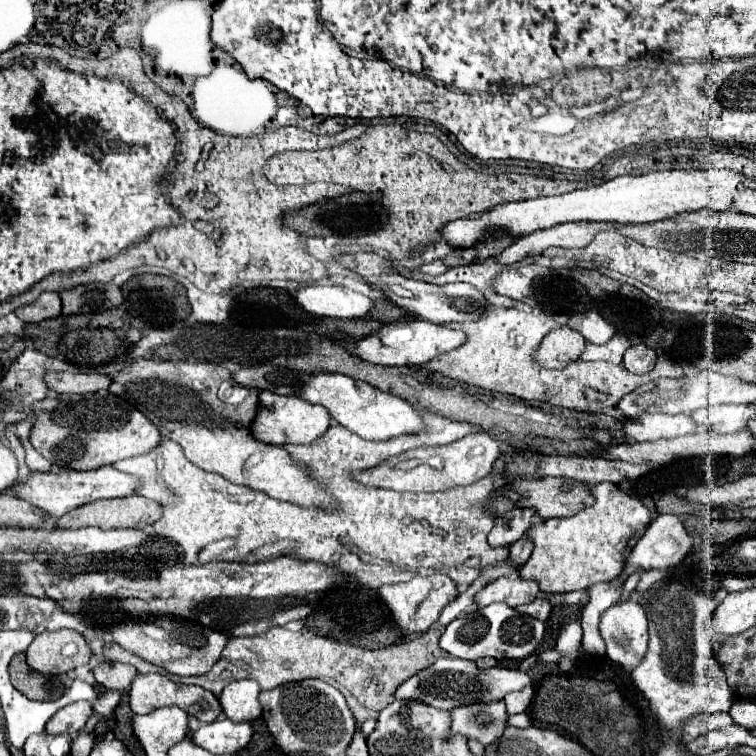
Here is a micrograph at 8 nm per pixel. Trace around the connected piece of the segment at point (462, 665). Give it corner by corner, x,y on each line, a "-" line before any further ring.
438,658
434,664
430,664
426,670
420,670
418,674
410,676
406,682
398,686
398,692
394,692
396,700
416,700
440,710
452,710
456,706
472,704
472,702
492,702
502,700
508,692
522,690
524,686
532,686
532,678
528,674
520,674
518,670
508,668
488,668
482,670
470,660
460,658

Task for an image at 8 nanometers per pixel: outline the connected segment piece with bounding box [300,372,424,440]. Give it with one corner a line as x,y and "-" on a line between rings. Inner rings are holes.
312,372
304,376
302,382
302,400
310,404
324,406
332,418
336,418
344,428
366,440
390,440
400,434
416,434
424,430
420,414
412,408
412,404
402,398
392,396
390,392
382,392
362,380
354,380
344,374
328,374
328,372

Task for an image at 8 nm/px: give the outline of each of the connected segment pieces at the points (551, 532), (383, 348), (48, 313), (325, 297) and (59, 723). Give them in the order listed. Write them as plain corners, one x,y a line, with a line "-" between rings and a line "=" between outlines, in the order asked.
596,484
592,494
596,498
594,506
584,508
570,518
544,520
528,530
534,550
530,560
522,566
520,576
536,580
546,594
584,590
592,584
614,580
624,570
630,550
650,524
650,512
646,506
622,492
616,484
=
410,320
410,322
392,322
382,326
378,332
364,336
356,342
352,354
360,360
382,364
382,366
420,366
438,354
450,352
466,342
466,334
460,330
450,330
446,326
436,326
424,320
=
46,292
38,296
38,302
18,308
16,314
18,318
22,318
22,322
42,322
48,318
56,318
60,314
60,308
62,308
62,302
58,292
=
304,286
294,292
294,300
314,316
330,318
362,318
366,316
374,302
344,286
=
88,702
68,704
62,710
58,710
54,718
50,718
50,722
46,724
46,732
48,734
64,734
64,732
74,734
80,728
84,728
90,716
92,716
92,706

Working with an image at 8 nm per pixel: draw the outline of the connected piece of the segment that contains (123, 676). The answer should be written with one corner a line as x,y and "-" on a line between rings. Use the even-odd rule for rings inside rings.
102,662
96,670
96,682
104,686
106,690
118,690
128,692
132,680
136,678
136,668
130,664
118,664
118,662

